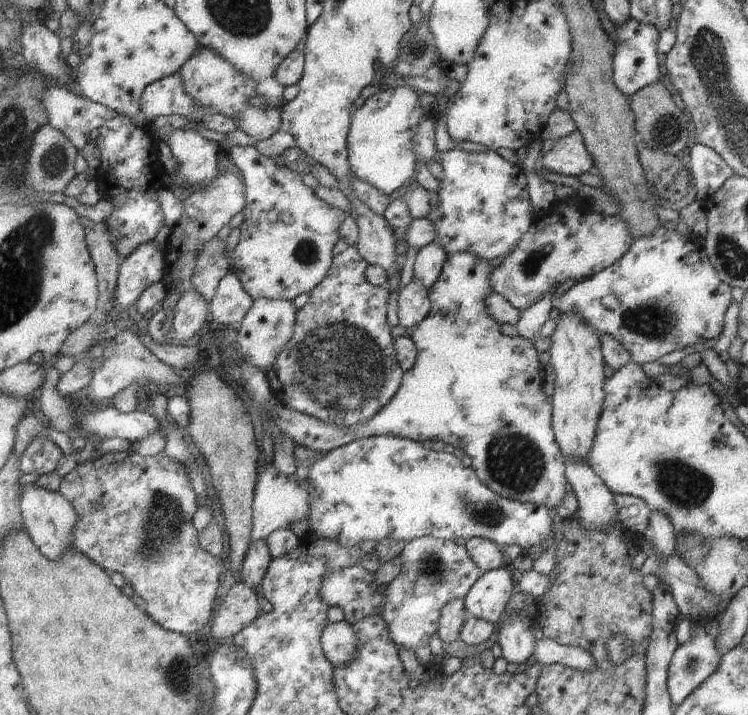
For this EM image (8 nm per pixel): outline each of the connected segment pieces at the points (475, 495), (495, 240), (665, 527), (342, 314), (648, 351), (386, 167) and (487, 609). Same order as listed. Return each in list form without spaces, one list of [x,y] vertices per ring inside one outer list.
[[[391,435],[362,438],[318,459],[308,474],[312,492],[309,522],[312,531],[318,537],[337,539],[347,546],[365,541],[379,542],[389,537],[404,541],[433,536],[448,541],[479,537],[505,546],[517,544],[525,553],[541,547],[552,536],[552,523],[556,517],[547,508],[502,497],[480,480],[472,466],[464,468],[455,454],[425,448],[421,443]]]
[[[450,149],[441,157],[442,178],[438,182],[438,208],[428,216],[437,227],[437,241],[449,255],[470,252],[485,260],[507,256],[513,252],[523,235],[531,228],[535,215],[534,204],[530,199],[527,176],[519,165],[507,162],[494,150],[482,153]]]
[[[650,511],[647,526],[643,531],[643,538],[650,542],[650,545],[660,555],[673,555],[675,534],[672,524],[667,516],[659,511]]]
[[[348,245],[342,253],[334,256],[334,264],[330,268],[330,274],[326,276],[326,279],[317,288],[314,288],[313,292],[310,292],[308,302],[303,308],[298,310],[298,322],[295,325],[294,339],[287,345],[286,350],[282,352],[275,366],[266,374],[277,400],[286,407],[308,414],[326,423],[352,427],[354,424],[373,418],[398,394],[398,390],[402,386],[404,370],[398,363],[394,338],[391,336],[392,327],[389,324],[389,320],[387,320],[390,292],[387,287],[376,287],[374,284],[371,284],[371,281],[367,280],[366,270],[368,266],[366,258],[359,252],[359,249],[355,245]]]
[[[659,225],[648,235],[633,239],[619,260],[597,274],[577,281],[563,296],[553,299],[553,307],[563,315],[577,315],[595,332],[607,333],[619,341],[639,366],[645,362],[655,362],[663,354],[693,346],[699,341],[714,343],[721,334],[725,322],[723,314],[732,300],[729,294],[731,287],[719,280],[705,256],[701,240],[699,235],[689,240],[675,229]]]
[[[408,85],[377,89],[352,116],[348,136],[350,165],[357,178],[372,184],[386,195],[393,194],[414,180],[418,170],[415,134],[424,119],[437,118],[435,109],[423,108],[422,96],[418,91]]]
[[[509,565],[483,573],[464,598],[469,614],[493,624],[498,623],[511,596],[516,594],[516,582]]]

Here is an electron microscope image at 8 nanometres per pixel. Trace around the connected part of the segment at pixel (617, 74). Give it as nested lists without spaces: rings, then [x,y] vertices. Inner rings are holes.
[[[631,18],[614,30],[619,36],[618,42],[613,42],[614,53],[612,56],[612,81],[613,84],[627,97],[636,90],[646,87],[647,84],[657,81],[659,62],[657,62],[656,40],[657,28],[646,25]]]

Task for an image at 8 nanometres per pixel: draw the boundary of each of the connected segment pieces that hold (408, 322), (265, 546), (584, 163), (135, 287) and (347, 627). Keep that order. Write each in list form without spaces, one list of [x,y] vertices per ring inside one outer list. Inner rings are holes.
[[[413,278],[408,285],[399,290],[397,305],[400,326],[406,329],[417,326],[430,315],[432,309],[430,289],[421,279]]]
[[[267,541],[252,542],[242,568],[241,582],[255,590],[255,586],[262,584],[272,559],[272,552]]]
[[[576,128],[567,136],[549,142],[544,152],[542,164],[546,172],[576,177],[593,172],[592,158]]]
[[[149,241],[139,245],[120,265],[118,290],[114,311],[117,316],[137,304],[139,297],[152,284],[164,280],[166,275],[166,253],[159,249],[157,242]]]
[[[346,620],[330,623],[322,634],[322,647],[327,658],[336,667],[345,667],[358,658],[358,634]]]

